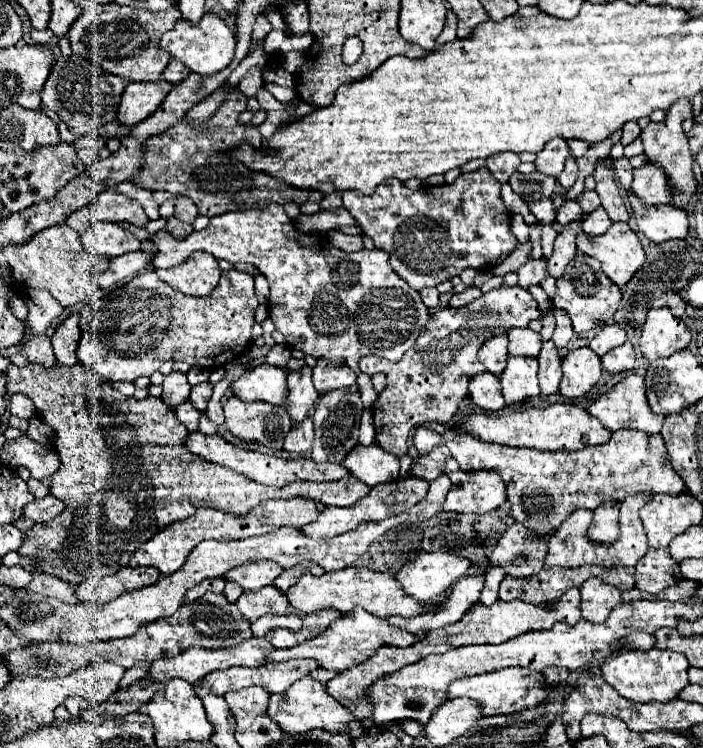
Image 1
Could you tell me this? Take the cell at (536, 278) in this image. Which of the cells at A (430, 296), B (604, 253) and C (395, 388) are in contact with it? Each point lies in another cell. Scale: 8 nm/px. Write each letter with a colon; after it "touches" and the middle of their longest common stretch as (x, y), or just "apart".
A: apart
B: apart
C: touches (521, 287)

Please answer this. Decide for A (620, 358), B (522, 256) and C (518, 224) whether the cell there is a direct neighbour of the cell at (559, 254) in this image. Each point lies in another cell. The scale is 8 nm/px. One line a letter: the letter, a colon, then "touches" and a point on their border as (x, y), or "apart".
A: apart
B: apart
C: apart

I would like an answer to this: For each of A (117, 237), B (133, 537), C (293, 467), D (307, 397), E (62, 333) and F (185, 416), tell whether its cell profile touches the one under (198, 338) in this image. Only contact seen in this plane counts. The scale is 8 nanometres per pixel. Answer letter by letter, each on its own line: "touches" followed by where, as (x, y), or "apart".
A: apart
B: touches (92, 370)
C: apart
D: apart
E: touches (78, 344)
F: apart

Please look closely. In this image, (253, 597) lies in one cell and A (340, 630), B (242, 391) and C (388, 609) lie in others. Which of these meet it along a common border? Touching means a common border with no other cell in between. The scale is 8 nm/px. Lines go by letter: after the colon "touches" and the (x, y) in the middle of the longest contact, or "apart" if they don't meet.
A: apart
B: apart
C: touches (287, 599)

